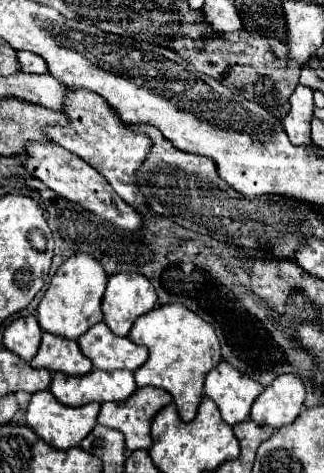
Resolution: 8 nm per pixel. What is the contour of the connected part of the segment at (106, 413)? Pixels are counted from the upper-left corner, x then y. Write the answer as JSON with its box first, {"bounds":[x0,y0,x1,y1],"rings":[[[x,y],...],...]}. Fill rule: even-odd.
{"bounds":[97,386,173,450],"rings":[[[145,386],[145,388],[137,388],[127,400],[123,402],[105,402],[101,404],[101,412],[99,412],[99,418],[97,422],[101,426],[107,426],[107,428],[113,428],[113,430],[119,430],[125,434],[125,446],[127,450],[149,450],[153,440],[151,440],[151,420],[153,416],[167,404],[171,404],[173,398],[169,392],[161,390],[161,388],[155,388],[155,386]]]}

